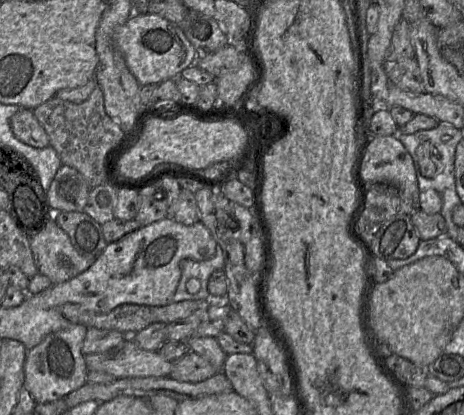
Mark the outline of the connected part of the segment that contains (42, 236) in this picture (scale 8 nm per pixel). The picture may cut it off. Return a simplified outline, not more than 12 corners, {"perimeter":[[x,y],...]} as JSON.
{"perimeter":[[50,219],[30,238],[39,273],[52,284],[73,279],[97,258],[78,253]]}

